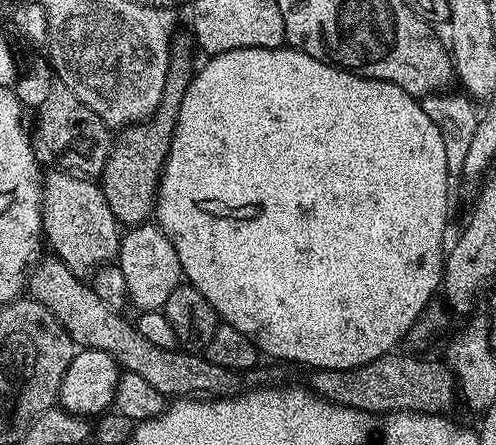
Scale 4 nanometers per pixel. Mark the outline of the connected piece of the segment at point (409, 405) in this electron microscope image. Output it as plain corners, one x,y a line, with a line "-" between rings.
402,352
385,353
380,359
355,369
315,369
309,374
309,388
325,401
365,413
449,414
454,401
456,405
454,374
441,360
421,361

